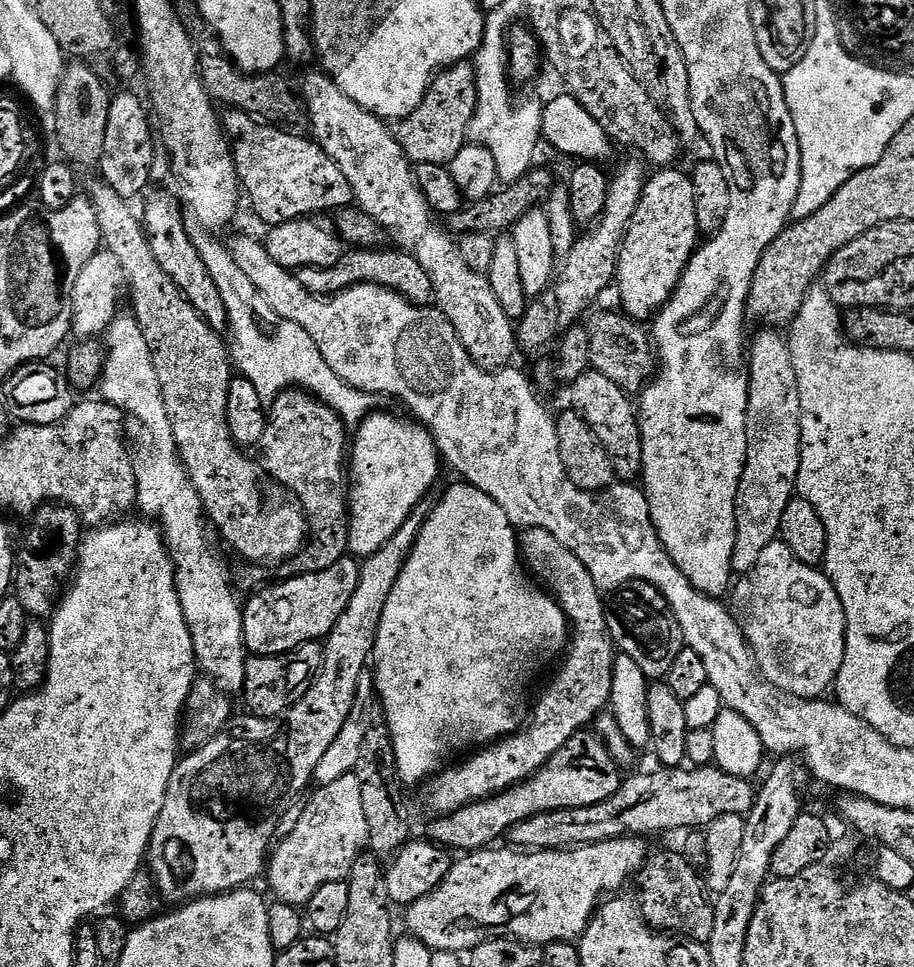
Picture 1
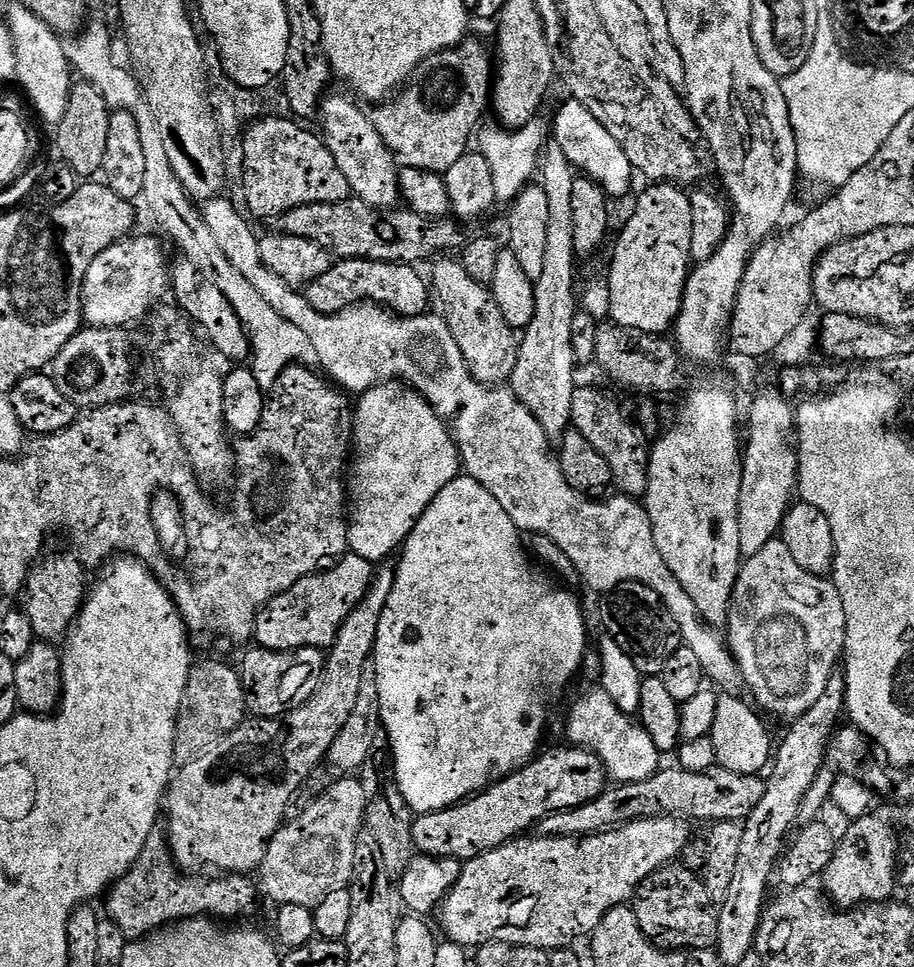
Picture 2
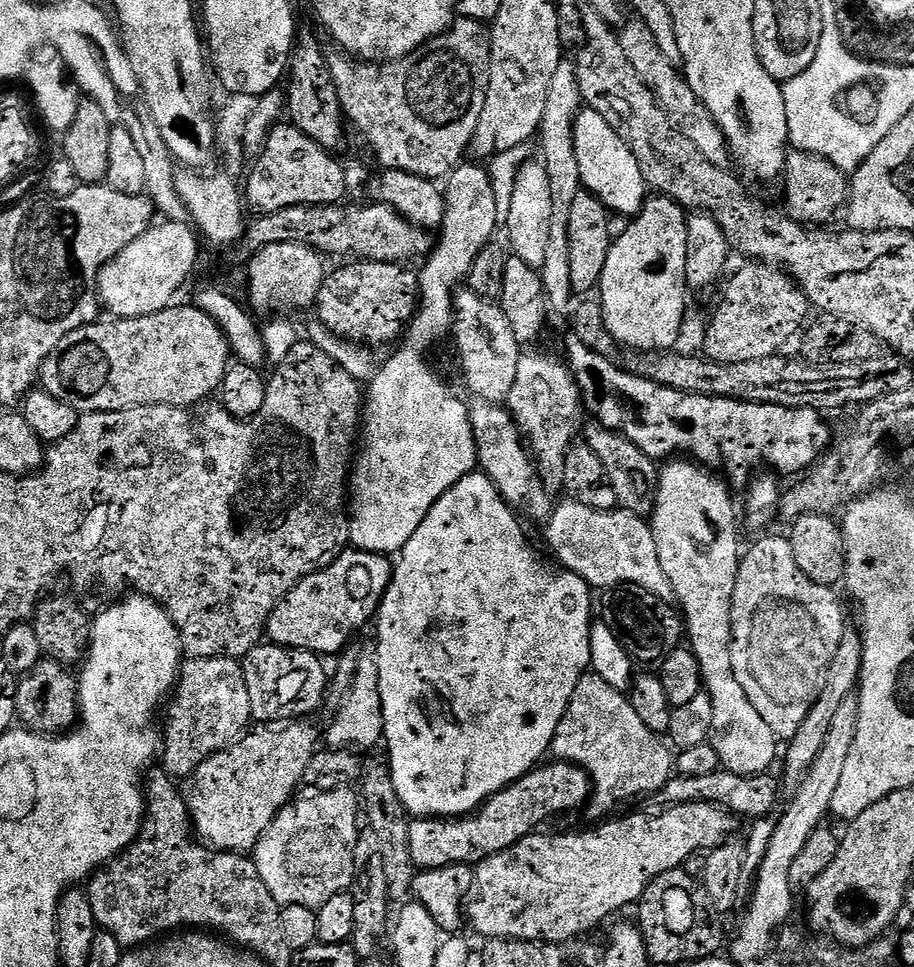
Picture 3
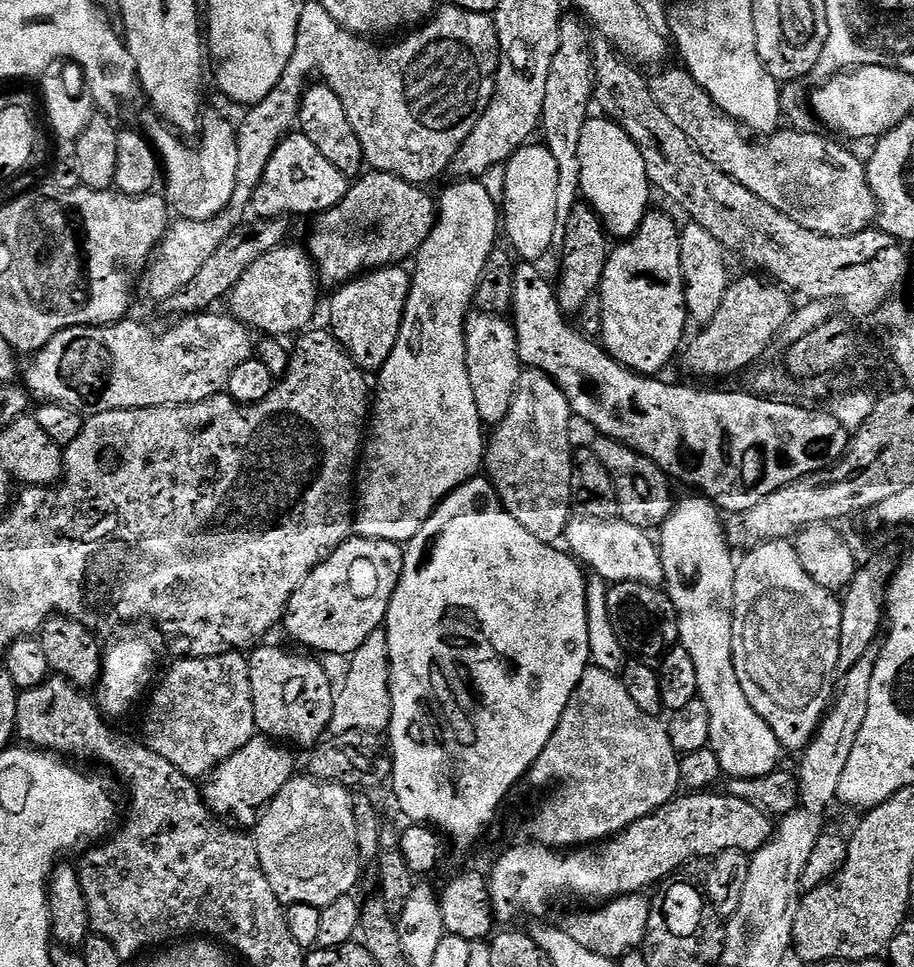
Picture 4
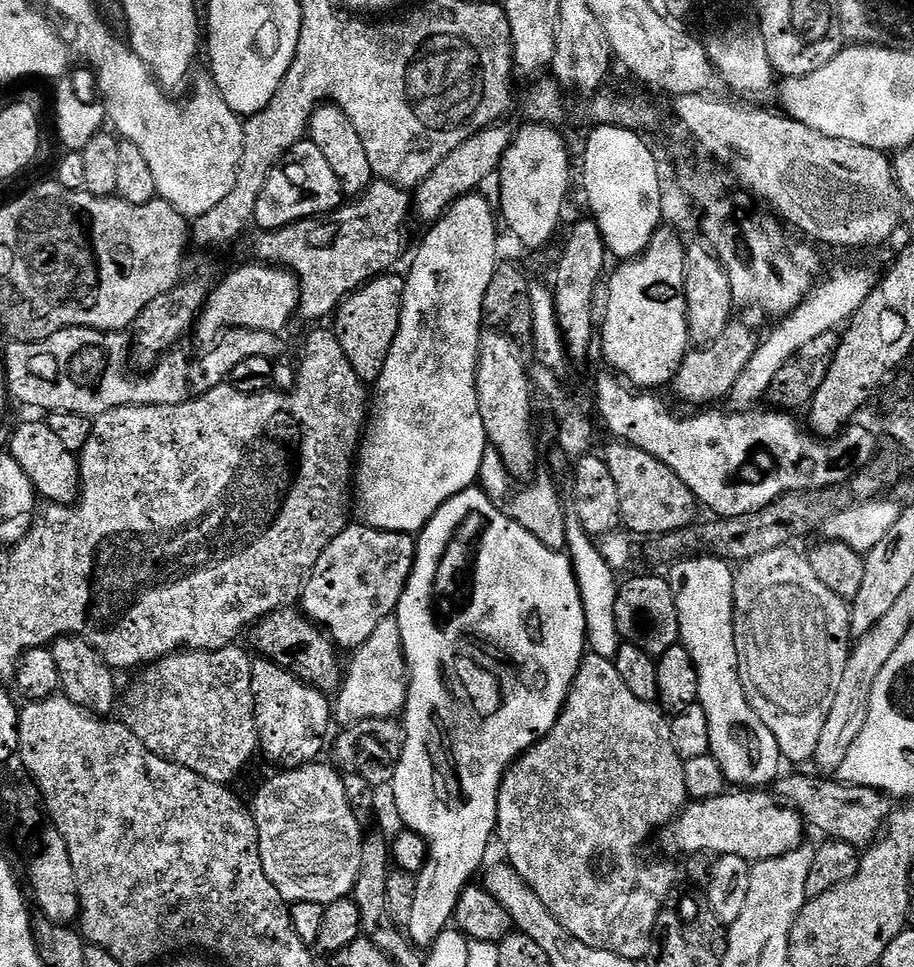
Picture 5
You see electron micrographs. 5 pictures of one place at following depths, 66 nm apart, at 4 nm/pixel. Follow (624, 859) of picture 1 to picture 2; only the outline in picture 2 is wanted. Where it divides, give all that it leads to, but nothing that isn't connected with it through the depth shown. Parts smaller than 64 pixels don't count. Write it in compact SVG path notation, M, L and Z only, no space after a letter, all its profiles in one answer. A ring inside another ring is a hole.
M646 816L642 820L631 820L629 824L621 824L618 828L610 828L607 832L596 832L593 836L571 836L570 838L558 838L557 836L537 835L536 840L529 838L517 838L508 844L503 844L498 850L490 850L473 860L463 861L458 882L450 890L450 894L438 909L440 916L439 931L445 932L447 939L454 944L460 944L466 950L475 950L482 944L493 944L494 942L510 942L518 946L530 946L531 948L542 948L555 950L558 948L572 948L575 940L591 937L592 931L602 922L602 918L610 910L627 905L636 895L636 890L650 874L654 874L660 868L673 863L676 856L688 844L692 832L689 821L679 816Z

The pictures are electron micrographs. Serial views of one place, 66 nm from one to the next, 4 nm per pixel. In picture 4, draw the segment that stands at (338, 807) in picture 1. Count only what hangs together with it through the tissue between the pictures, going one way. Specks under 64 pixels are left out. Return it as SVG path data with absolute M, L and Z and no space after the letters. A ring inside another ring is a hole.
M308 774L293 775L290 782L286 782L286 786L282 786L282 790L278 790L278 794L268 803L267 808L261 811L258 817L258 823L254 828L254 839L256 842L256 853L260 859L260 865L264 871L264 877L270 882L270 886L274 890L274 894L279 898L281 904L287 906L289 904L309 904L315 908L322 909L330 902L334 902L334 898L342 898L349 895L353 891L352 887L360 880L360 867L362 861L360 858L360 843L356 837L356 819L354 818L354 810L352 809L353 793L347 787L341 784L320 783Z

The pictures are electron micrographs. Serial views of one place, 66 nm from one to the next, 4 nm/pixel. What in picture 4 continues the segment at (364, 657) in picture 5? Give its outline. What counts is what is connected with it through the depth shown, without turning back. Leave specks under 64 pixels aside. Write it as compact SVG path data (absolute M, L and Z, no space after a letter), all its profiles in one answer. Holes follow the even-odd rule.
M383 629L373 632L349 657L350 666L342 688L335 693L334 714L331 715L331 735L356 731L380 734L387 731L392 717L389 694L388 636Z

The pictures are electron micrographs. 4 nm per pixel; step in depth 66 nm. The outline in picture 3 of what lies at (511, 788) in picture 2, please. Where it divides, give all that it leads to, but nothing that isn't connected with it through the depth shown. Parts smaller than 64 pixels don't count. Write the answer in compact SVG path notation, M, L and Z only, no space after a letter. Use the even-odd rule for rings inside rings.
M544 762L533 768L467 816L421 816L409 819L408 849L412 863L420 870L438 870L451 864L481 864L486 858L505 852L522 838L533 835L539 829L536 827L546 823L551 816L572 812L579 804L585 805L592 791L588 773L576 764L548 763Z

